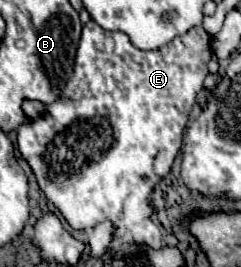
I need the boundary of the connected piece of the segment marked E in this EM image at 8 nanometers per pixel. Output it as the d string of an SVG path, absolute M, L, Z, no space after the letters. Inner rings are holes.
M92 20L82 28L74 76L68 80L62 96L50 108L44 108L40 102L24 102L22 108L34 122L18 128L18 150L22 158L30 164L48 204L58 208L72 230L92 230L100 222L110 220L114 226L112 238L122 240L132 236L132 242L136 244L154 250L162 248L162 234L152 222L152 194L170 174L182 148L184 128L196 94L208 76L210 58L210 34L202 26L188 30L184 36L150 52L138 50L124 32L106 32ZM42 110L48 112L46 118L40 116Z

